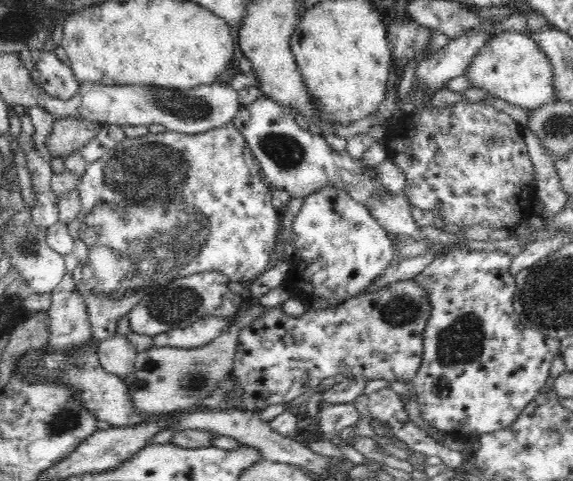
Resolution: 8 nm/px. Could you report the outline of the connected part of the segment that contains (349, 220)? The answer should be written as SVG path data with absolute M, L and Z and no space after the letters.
M327 185L307 196L292 220L290 236L297 253L284 281L296 297L322 297L331 305L361 294L382 276L394 256L394 243L370 211L346 191Z

